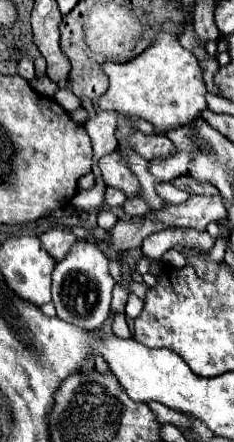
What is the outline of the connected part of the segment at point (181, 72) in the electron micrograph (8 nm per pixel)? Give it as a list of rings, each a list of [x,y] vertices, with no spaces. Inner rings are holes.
[[[159,33],[157,41],[127,63],[105,63],[101,71],[109,77],[109,89],[98,100],[98,109],[129,113],[153,125],[155,133],[181,127],[207,109],[201,67],[191,51],[181,47],[177,37]]]

